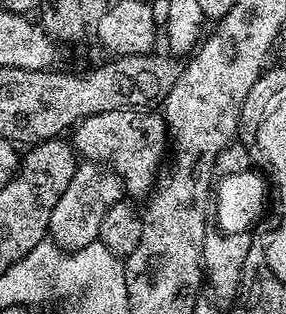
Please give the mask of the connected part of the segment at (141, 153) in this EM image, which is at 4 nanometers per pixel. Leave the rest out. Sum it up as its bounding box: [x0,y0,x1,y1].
[72,109,171,196]

